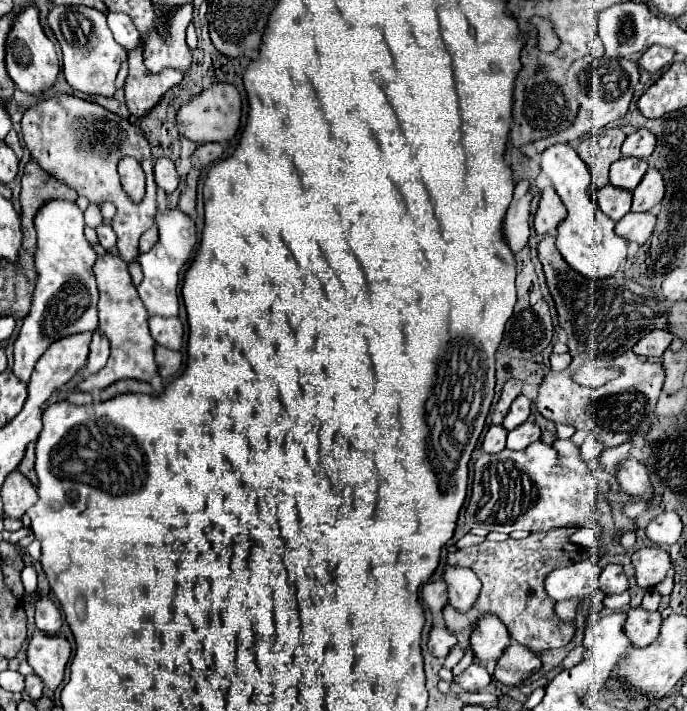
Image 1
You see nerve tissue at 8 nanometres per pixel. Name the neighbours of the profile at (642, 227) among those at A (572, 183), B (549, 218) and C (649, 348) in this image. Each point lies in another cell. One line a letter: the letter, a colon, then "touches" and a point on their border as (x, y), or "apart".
A: touches (618, 234)
B: apart
C: apart

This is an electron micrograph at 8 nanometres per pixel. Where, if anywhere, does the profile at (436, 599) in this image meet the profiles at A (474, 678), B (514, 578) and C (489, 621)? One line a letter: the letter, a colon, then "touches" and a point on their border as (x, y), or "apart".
A: apart
B: touches (442, 611)
C: apart

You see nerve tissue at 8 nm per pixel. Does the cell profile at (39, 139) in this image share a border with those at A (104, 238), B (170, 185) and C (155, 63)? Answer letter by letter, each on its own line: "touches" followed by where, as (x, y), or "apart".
A: touches (114, 234)
B: touches (153, 174)
C: apart

